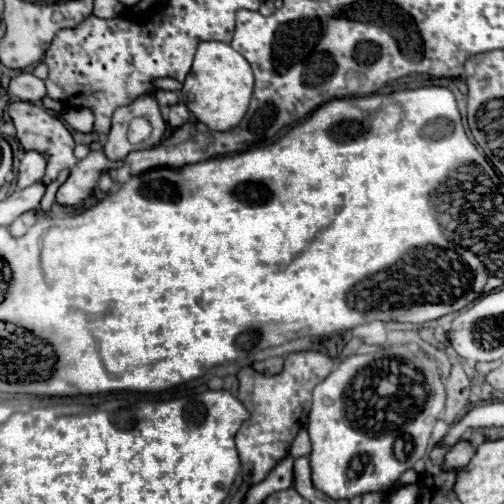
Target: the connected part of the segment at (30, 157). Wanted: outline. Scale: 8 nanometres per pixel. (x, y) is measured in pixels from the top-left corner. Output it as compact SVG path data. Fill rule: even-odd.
M28 151L24 159L20 161L20 171L18 171L18 189L30 187L42 179L46 171L46 159L44 155L36 151Z

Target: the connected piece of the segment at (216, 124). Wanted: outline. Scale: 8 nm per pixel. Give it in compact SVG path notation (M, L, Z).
M202 41L194 55L194 65L184 81L184 105L194 113L198 121L212 131L228 131L236 127L248 111L252 99L254 75L250 63L222 41Z

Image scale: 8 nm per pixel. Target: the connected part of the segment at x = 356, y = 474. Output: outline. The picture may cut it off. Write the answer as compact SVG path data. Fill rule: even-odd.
M406 345L382 347L366 355L350 355L322 383L314 387L314 401L308 419L312 441L310 469L312 483L330 499L352 499L366 493L382 493L394 485L400 475L426 457L432 419L444 411L446 391L434 359L422 353L410 353Z

